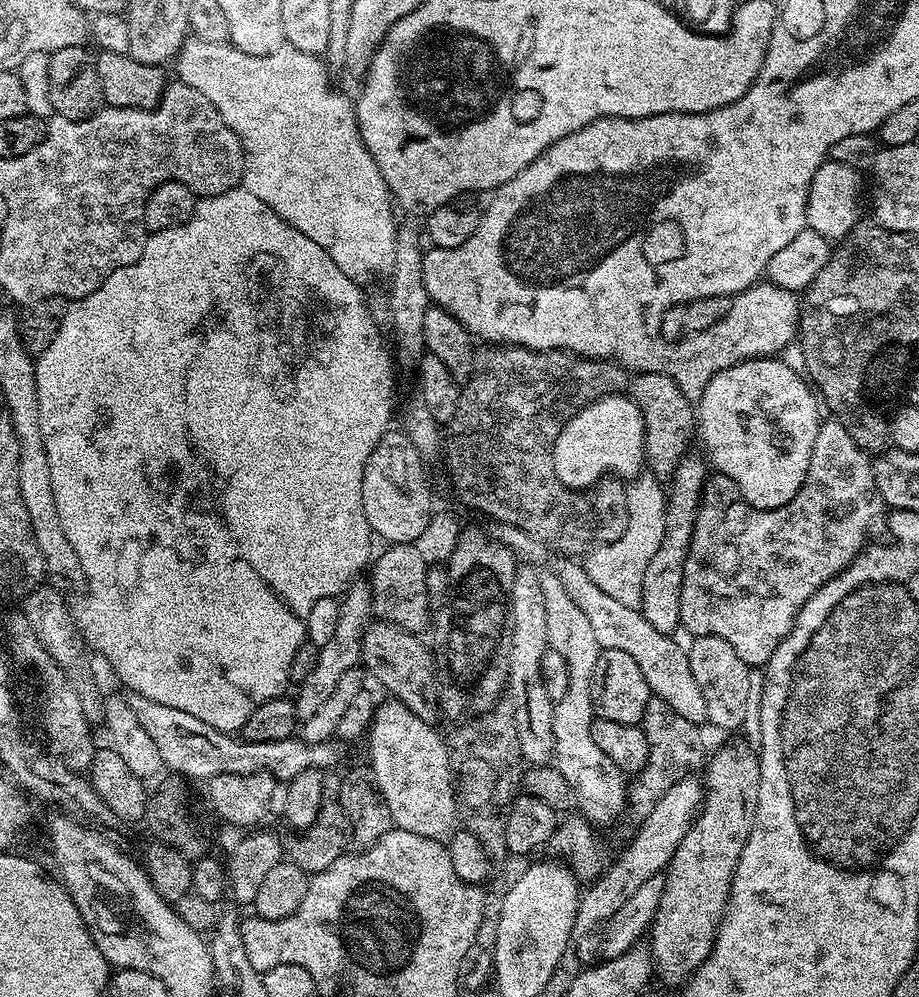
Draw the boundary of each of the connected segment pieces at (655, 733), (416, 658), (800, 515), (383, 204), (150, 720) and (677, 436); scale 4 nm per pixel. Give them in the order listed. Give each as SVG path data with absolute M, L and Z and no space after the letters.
M653 696L651 702L646 706L646 714L642 721L642 727L646 734L648 743L648 757L646 766L642 766L640 772L631 777L628 784L628 804L637 814L650 811L656 805L658 798L674 786L674 782L682 782L682 778L693 775L696 767L703 765L706 760L704 752L704 740L700 737L701 729L691 724L682 714L670 710L662 698Z
M383 622L369 623L360 640L360 664L366 669L367 675L377 680L388 691L389 697L401 700L418 718L432 722L435 716L441 715L440 699L438 698L438 682L436 681L436 657L429 645L420 641L421 637L405 628Z
M835 418L825 419L821 423L818 438L814 438L812 461L808 467L806 478L802 482L798 494L794 494L794 498L790 502L786 502L786 506L781 508L755 508L753 504L744 500L743 494L740 493L740 487L729 476L709 475L707 482L704 483L704 493L700 499L700 509L698 510L698 518L696 519L694 534L690 542L690 550L686 554L686 562L682 570L680 622L683 631L688 631L689 637L692 638L698 636L726 638L726 642L730 642L730 646L734 646L734 650L738 653L738 658L742 658L742 662L746 662L749 666L756 666L756 664L760 664L759 666L767 665L768 659L772 657L774 650L778 646L778 642L782 642L782 638L786 638L786 634L792 629L792 623L796 621L796 616L800 613L807 600L822 586L826 586L826 582L830 582L839 572L852 565L854 558L864 551L870 540L868 531L871 530L872 523L875 522L880 508L882 509L882 501L878 494L876 475L872 469L872 460L869 453L854 442L854 439L847 433L846 426Z
M188 38L185 39L180 52L176 55L174 67L176 67L177 74L180 75L177 76L179 83L194 86L194 90L198 90L198 94L204 95L210 102L210 106L214 106L214 110L218 110L218 114L222 114L222 122L226 122L226 126L230 126L230 130L234 130L234 134L238 134L244 151L242 186L247 192L254 194L254 198L260 199L261 202L266 202L266 206L270 206L270 210L274 210L274 214L278 214L278 218L282 218L290 226L294 226L294 230L302 230L302 234L306 234L306 238L310 238L310 242L318 242L318 246L322 246L322 250L326 250L326 254L330 254L330 258L334 258L338 270L342 270L342 274L346 274L351 280L364 282L367 276L376 276L379 272L391 273L395 258L398 212L394 207L392 194L389 192L374 158L370 158L370 150L366 150L366 146L362 142L353 97L351 95L348 97L346 93L332 88L331 82L328 81L330 68L320 56L311 56L286 43L278 50L274 50L274 54L255 56L238 50L230 42L211 44L205 40Z
M128 692L126 699L130 710L134 710L134 718L138 718L138 723L146 730L146 734L154 738L154 746L158 746L164 768L189 781L206 782L218 774L254 774L265 771L277 782L287 782L302 774L302 770L329 770L340 760L341 745L332 740L317 744L308 744L299 738L278 742L250 742L214 730L214 726L206 726L206 722L194 718L194 714L174 710L174 706L162 706L162 702L150 702L150 698L142 698L142 694L137 692Z
M664 370L633 375L630 380L630 395L642 414L647 471L657 480L667 481L674 474L678 462L682 462L682 458L688 455L693 447L692 436L694 440L694 433L698 428L693 401L688 400L682 390L678 390L676 383Z

